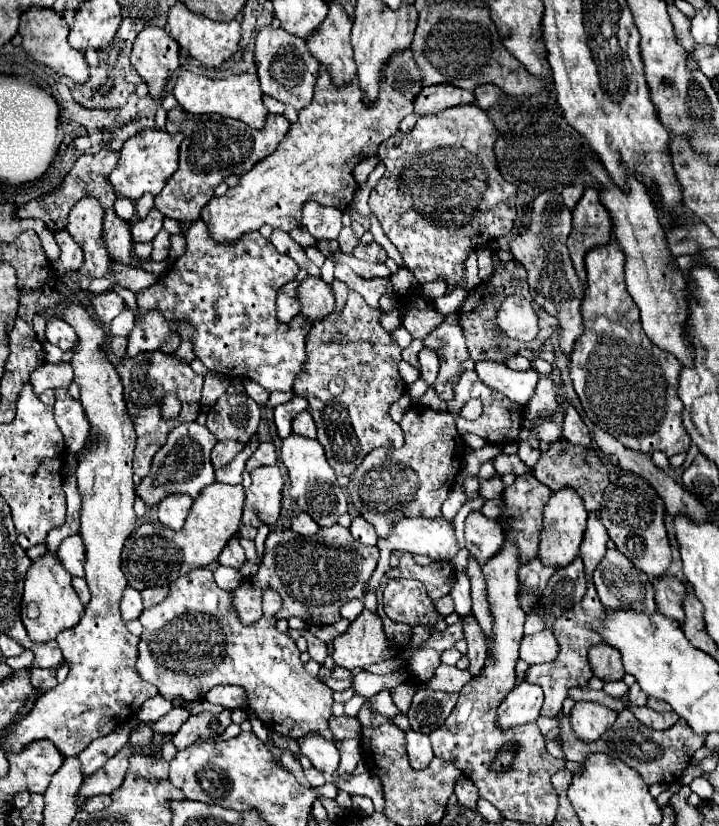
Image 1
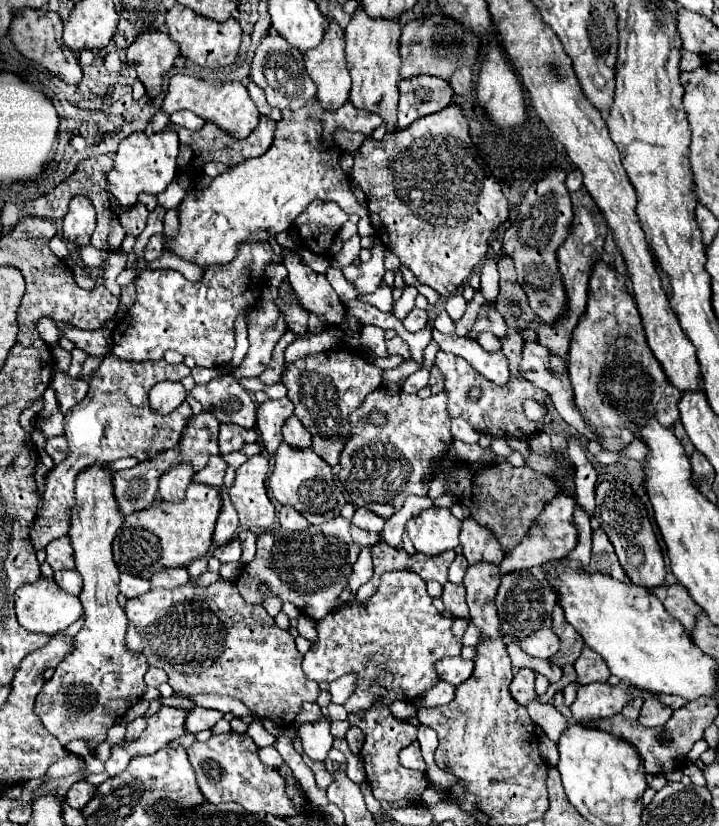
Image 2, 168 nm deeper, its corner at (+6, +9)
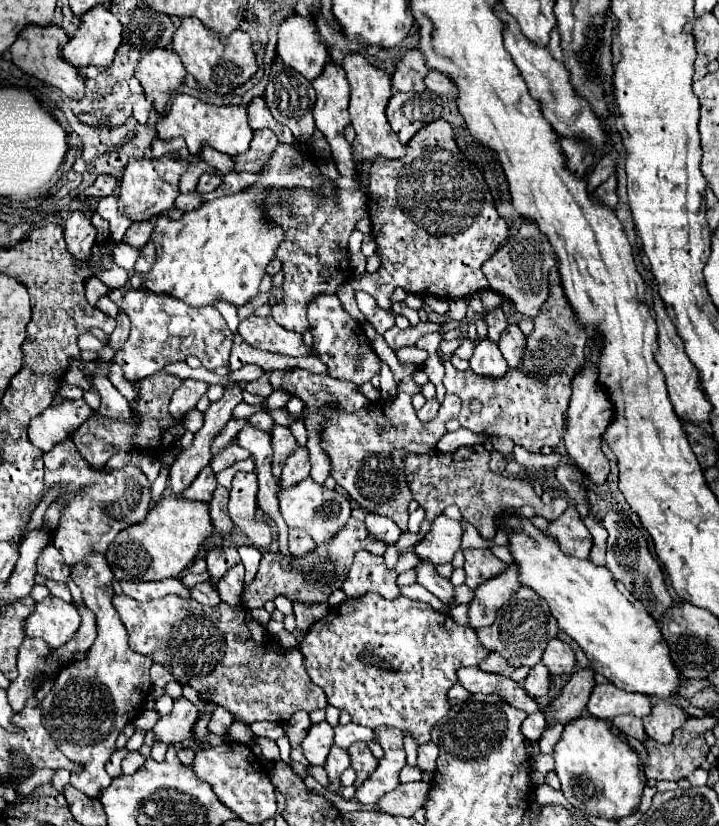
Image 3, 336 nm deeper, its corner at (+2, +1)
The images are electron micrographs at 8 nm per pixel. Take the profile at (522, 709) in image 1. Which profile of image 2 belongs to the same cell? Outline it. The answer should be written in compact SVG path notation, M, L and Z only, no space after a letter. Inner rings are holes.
M522 668L522 670L518 670L516 674L514 674L514 680L512 680L512 684L510 684L510 692L512 692L512 696L522 704L522 706L526 706L530 700L534 700L534 678L536 678L536 674L534 674L534 670L530 670L530 668Z

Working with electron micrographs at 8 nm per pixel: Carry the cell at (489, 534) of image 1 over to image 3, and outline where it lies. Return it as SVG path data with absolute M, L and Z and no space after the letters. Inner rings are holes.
M468 548L468 550L464 550L464 556L466 556L466 564L464 564L466 584L470 588L476 588L482 582L494 578L496 574L504 572L508 566L506 562L498 560L490 552L490 548Z

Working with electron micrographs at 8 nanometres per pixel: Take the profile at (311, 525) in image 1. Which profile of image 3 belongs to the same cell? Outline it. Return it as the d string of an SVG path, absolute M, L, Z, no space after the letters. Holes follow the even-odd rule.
M290 528L290 534L288 534L288 548L290 548L290 554L302 556L302 554L310 552L314 546L316 546L316 544L312 542L312 538L308 538L308 532L306 532L306 530Z

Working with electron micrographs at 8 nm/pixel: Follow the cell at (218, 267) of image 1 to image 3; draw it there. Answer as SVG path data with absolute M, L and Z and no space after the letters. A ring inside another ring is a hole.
M142 288L128 290L120 308L130 316L132 326L130 338L124 342L122 350L116 352L114 360L118 366L122 366L128 380L142 380L172 362L186 360L188 356L196 356L208 370L228 364L232 348L230 328L216 308L192 310L192 306L176 302L176 298L168 298L168 294L148 294L148 290Z

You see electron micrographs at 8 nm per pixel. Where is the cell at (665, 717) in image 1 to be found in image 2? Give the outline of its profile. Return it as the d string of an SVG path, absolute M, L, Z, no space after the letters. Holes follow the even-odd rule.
M648 696L642 704L642 712L640 712L640 718L638 722L646 728L658 728L658 726L664 726L672 716L672 708L662 704L658 698L654 696Z

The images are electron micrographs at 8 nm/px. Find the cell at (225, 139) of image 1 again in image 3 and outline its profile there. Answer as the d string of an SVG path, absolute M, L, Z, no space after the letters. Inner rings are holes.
M268 128L256 130L248 152L232 158L234 170L236 172L260 172L262 166L270 160L276 144L278 144L278 138L276 134L272 134L272 130Z

